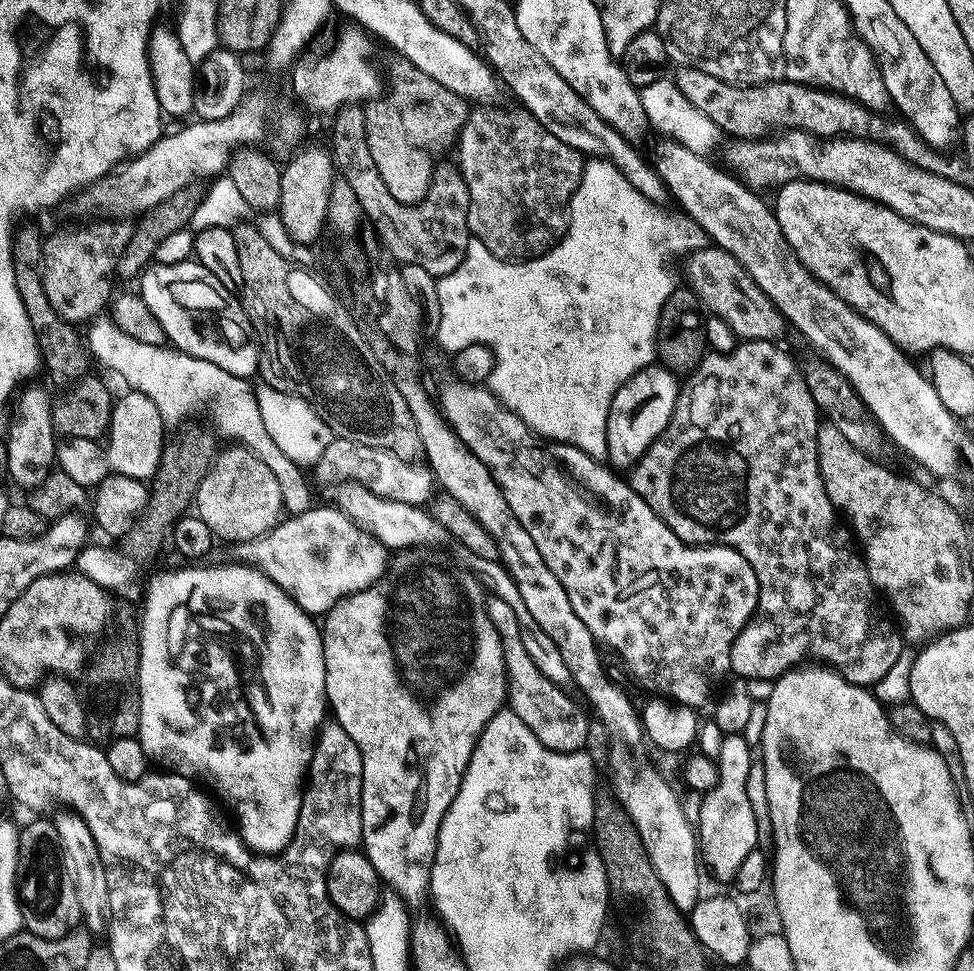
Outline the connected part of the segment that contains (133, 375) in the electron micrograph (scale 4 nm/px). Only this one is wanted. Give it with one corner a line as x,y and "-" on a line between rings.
96,318
91,321
88,336
86,332
86,347
91,359
100,364
105,364
112,372
117,372
128,383
127,387
134,392
146,394
154,406
158,406
158,414
162,414
165,422
172,420
187,421
187,416
196,416
199,412
209,412
214,423
218,424
228,436
238,436
247,447
260,448
264,456
272,452
272,444
268,444
269,435
264,436
266,428
260,428
262,414
256,416
256,393
250,387
247,379
231,376
226,371
214,366
214,362
206,362
202,358
196,358
185,352
180,352
171,346
164,344
148,345
132,337
116,324
112,318

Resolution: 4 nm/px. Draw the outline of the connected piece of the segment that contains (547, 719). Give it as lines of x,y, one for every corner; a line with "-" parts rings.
489,595
485,599
487,616
490,622
494,622
494,630
498,630
500,641
504,647
504,669
508,671
510,681
510,708
516,715
522,718
522,722
526,722
529,730
536,735
538,742
547,744
557,750
580,750
585,747
584,743
588,740
588,716
585,705
581,703
575,695
567,696
565,689
559,684
555,684
546,678
542,671
538,670
538,666
534,664
534,659
530,658
526,650
523,649
522,633
519,629
518,619
514,616
509,603
504,602
502,598

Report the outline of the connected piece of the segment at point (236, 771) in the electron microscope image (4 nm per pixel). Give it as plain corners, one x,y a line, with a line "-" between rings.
231,562
232,564
208,564
205,568
176,568
173,572
160,572
148,584
148,593
144,596
144,612
142,608
142,619
139,621
140,640
138,643
138,653
140,652
140,662
138,662
139,679
138,691
140,690
140,720
138,719
138,739
140,744
146,750
146,754
153,761
161,760
165,769
171,770
178,776
187,776
195,778
197,781
205,780
211,791
217,797
221,796
226,803
232,807
231,815
236,815
235,823
238,825
238,831
241,839
245,845
253,853
256,854
280,854
280,851
287,846
292,840
292,835
297,835
299,826
299,808
302,798
304,797
304,788
306,785
306,777
308,774
308,764
312,762
312,750
316,746
318,733
325,723
326,717
326,658
324,657
324,637
322,635
322,628
319,623
316,624
311,615
302,610
302,606
298,606
292,601
292,597
287,596
279,586
270,579
265,573
261,572
259,568
253,566
248,562

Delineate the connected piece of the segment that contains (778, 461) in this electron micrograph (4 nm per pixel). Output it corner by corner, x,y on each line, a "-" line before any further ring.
746,340
737,343
736,347
730,349
729,352
709,351
705,354
700,360
700,365
696,367
696,371
691,373
692,384
685,383
681,387
680,396
676,399
674,406
674,414
666,430
662,430
662,434
642,454
640,460
632,465
630,483
633,490
646,502
646,506
650,506
650,510
654,510
654,514
658,514
658,518
662,518
662,522
666,522
666,526
670,526
670,530
674,530
674,534
678,534
678,538
685,544
697,546
725,544
727,548
738,550
742,558
750,562
758,578
760,597
752,619
732,643
731,671
737,677
743,677
749,682
755,682
755,680
772,682
777,676
783,676
785,672
791,672
793,668
805,662
819,662
839,672
851,684
873,686
882,679
890,666
893,666
902,654
902,648
900,648
902,636
893,617
886,611
876,587
872,584
868,567
864,565
864,557
858,551
858,544
853,533
846,527
845,521
838,515
838,510
826,494
826,486
822,482
822,474
818,466
818,446
816,445
816,431
820,428
822,420
818,415
814,398
804,381
801,365
799,368
779,348
780,346
779,343
770,340

